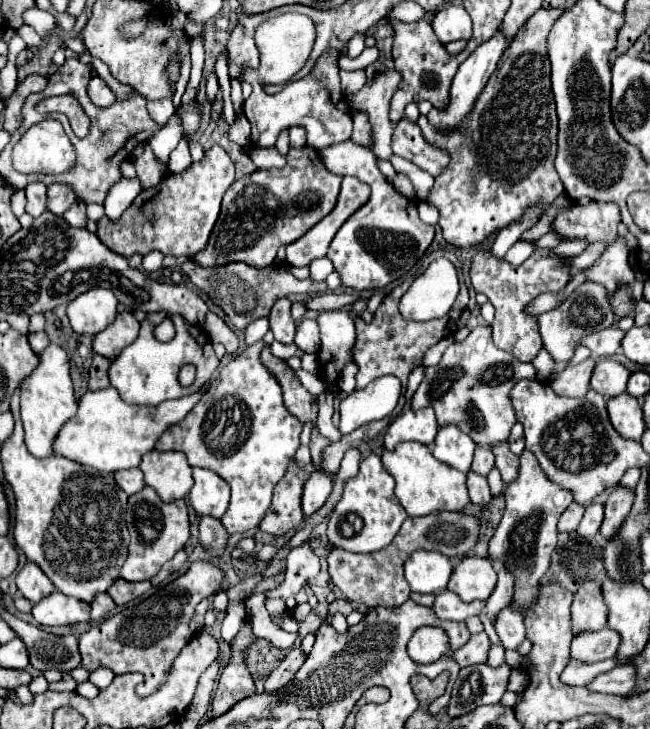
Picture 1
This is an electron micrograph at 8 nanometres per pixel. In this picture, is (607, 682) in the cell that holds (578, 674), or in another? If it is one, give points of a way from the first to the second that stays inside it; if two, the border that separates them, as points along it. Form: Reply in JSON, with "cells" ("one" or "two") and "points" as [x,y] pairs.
{"cells":"two","points":[[588,688],[590,686],[590,683],[598,675],[601,675],[602,673],[607,673],[608,671],[611,671],[612,669],[619,667],[620,663]]}

